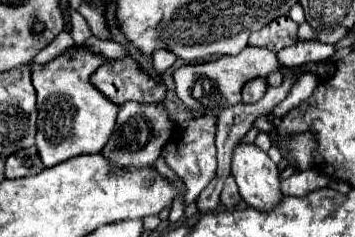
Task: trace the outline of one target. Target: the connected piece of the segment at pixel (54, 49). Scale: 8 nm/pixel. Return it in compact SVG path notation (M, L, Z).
M59 33L59 37L55 37L55 41L51 45L47 45L41 53L37 53L33 57L33 63L37 63L37 65L49 63L49 61L53 61L55 57L59 57L61 53L65 53L71 47L73 47L73 37L69 33Z

